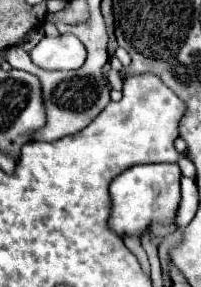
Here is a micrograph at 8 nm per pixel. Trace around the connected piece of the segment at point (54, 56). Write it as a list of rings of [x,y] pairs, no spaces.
[[[57,35],[57,37],[43,37],[37,47],[31,51],[33,63],[43,69],[79,69],[85,59],[87,51],[85,45],[75,35]]]

